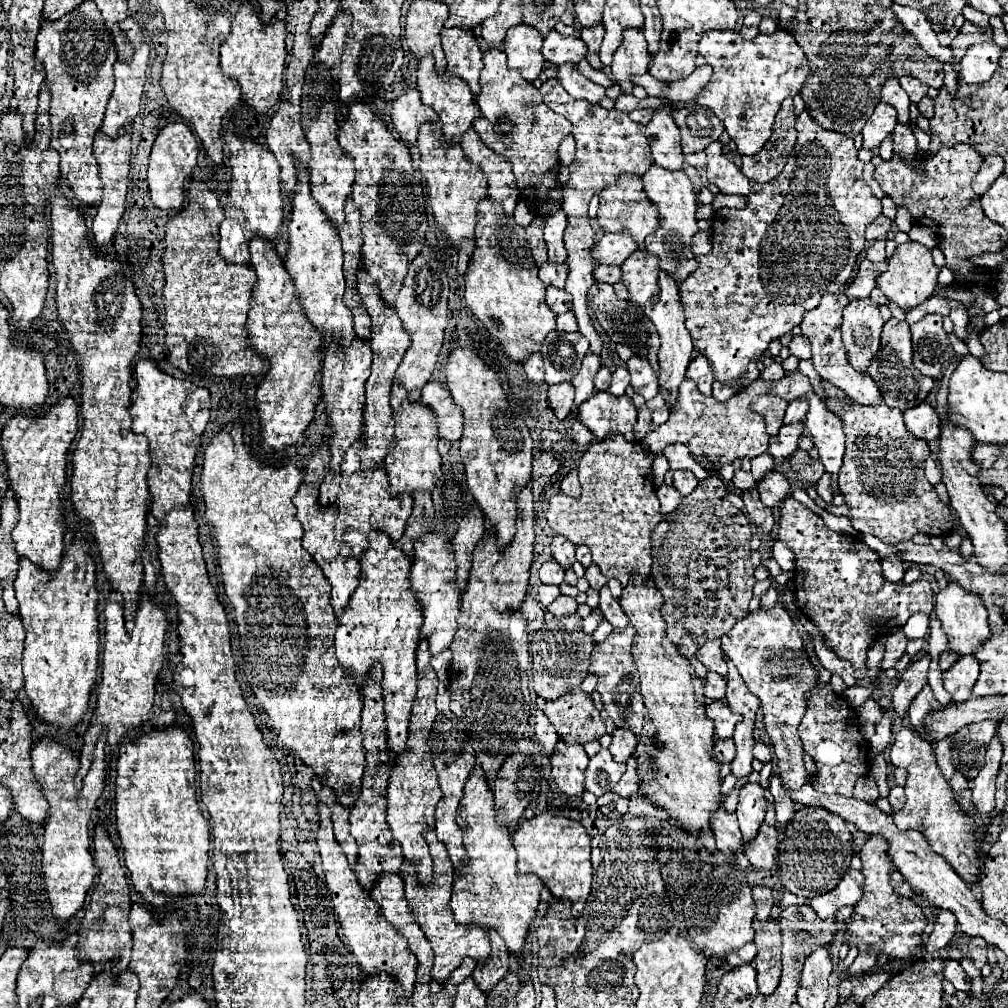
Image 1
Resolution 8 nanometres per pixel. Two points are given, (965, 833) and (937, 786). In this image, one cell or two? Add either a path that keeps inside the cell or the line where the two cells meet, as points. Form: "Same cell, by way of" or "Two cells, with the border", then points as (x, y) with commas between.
Same cell, by way of (935, 820)

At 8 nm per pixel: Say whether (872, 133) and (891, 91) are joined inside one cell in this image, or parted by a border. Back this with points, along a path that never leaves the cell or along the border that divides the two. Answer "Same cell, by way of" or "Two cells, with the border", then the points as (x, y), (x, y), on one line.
Two cells, with the border (880, 102), (885, 102), (889, 103), (889, 105), (893, 105), (897, 112), (898, 122)

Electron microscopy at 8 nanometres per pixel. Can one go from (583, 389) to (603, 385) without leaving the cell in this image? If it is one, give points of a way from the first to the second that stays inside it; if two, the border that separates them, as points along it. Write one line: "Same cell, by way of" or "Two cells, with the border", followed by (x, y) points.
Two cells, with the border (596, 391), (594, 386), (595, 375), (597, 375), (599, 369), (602, 366)

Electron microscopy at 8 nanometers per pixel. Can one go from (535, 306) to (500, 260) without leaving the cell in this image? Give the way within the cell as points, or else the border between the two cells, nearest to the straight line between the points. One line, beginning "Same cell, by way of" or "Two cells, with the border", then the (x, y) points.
Same cell, by way of (509, 296)

